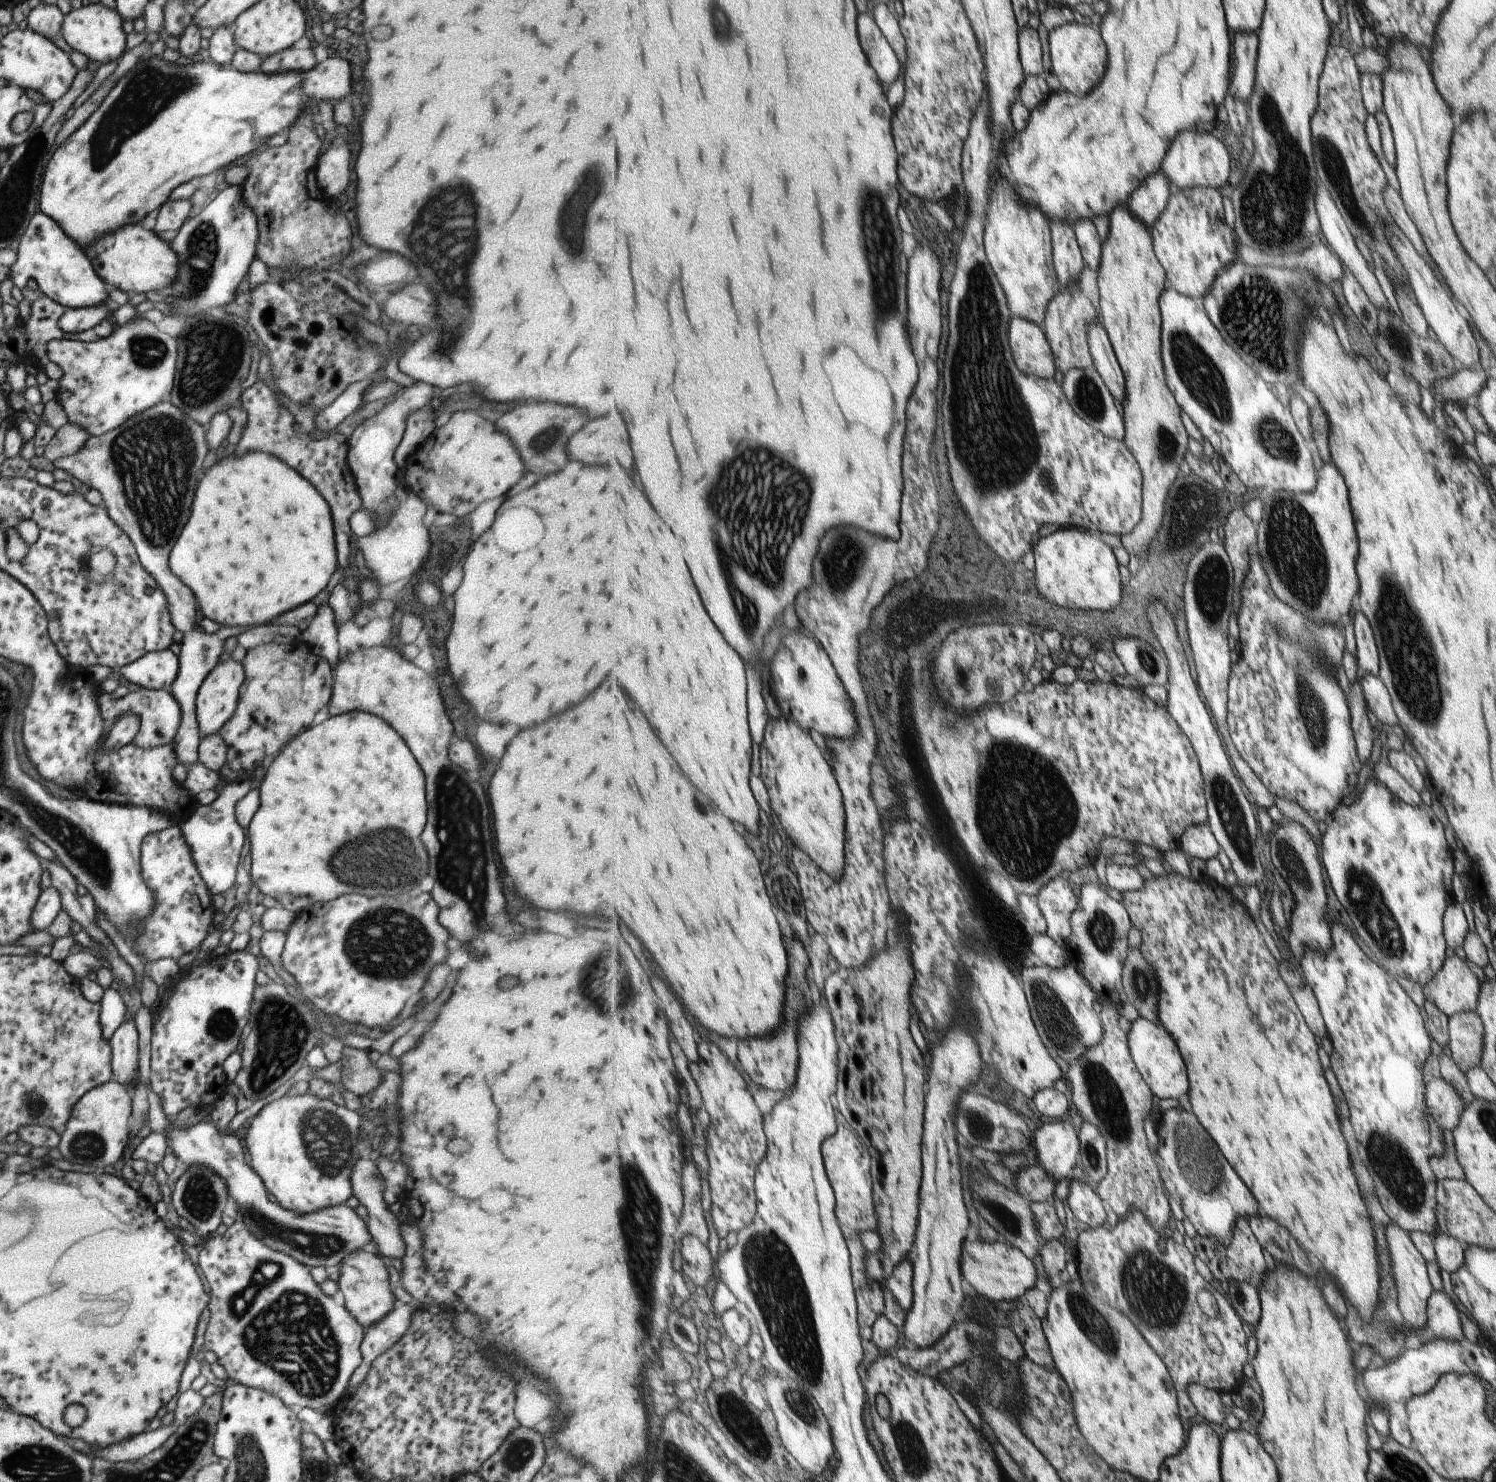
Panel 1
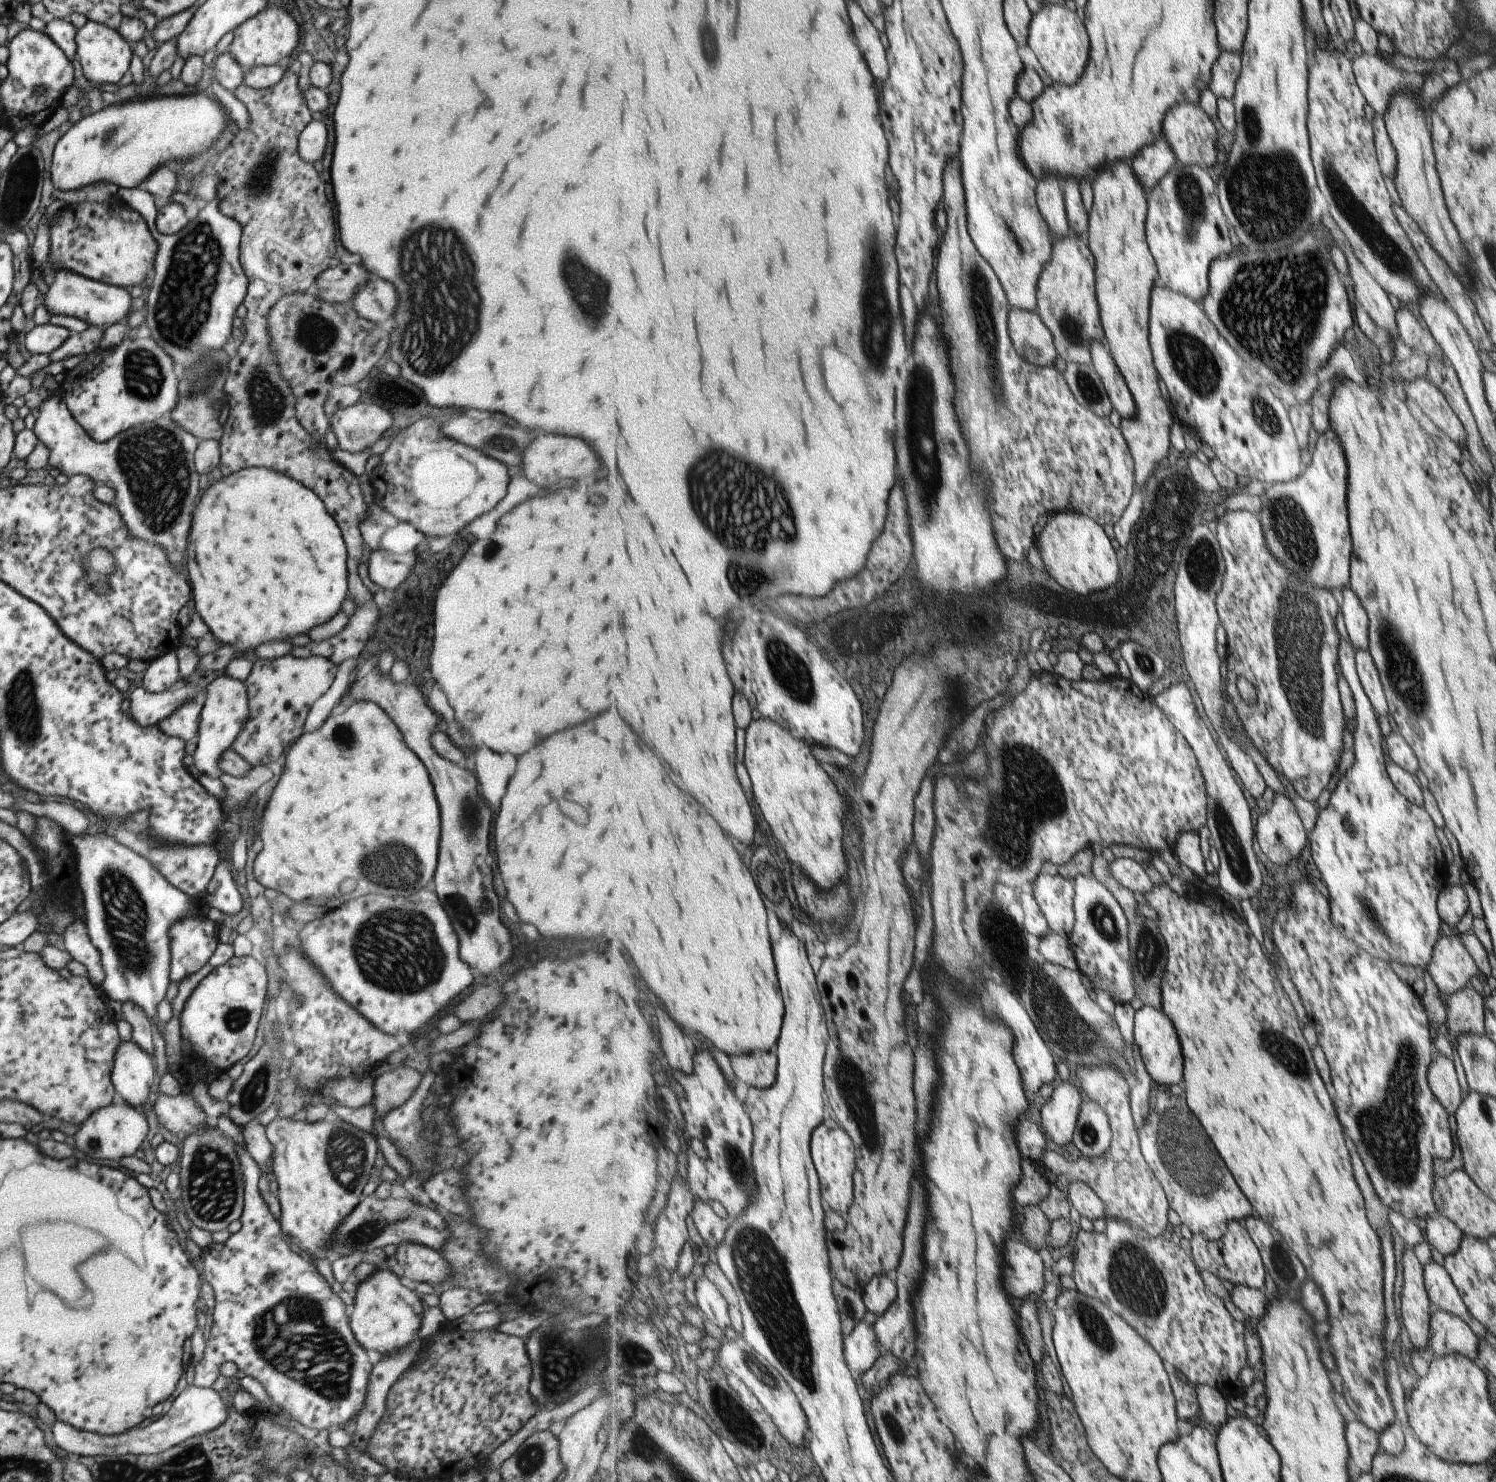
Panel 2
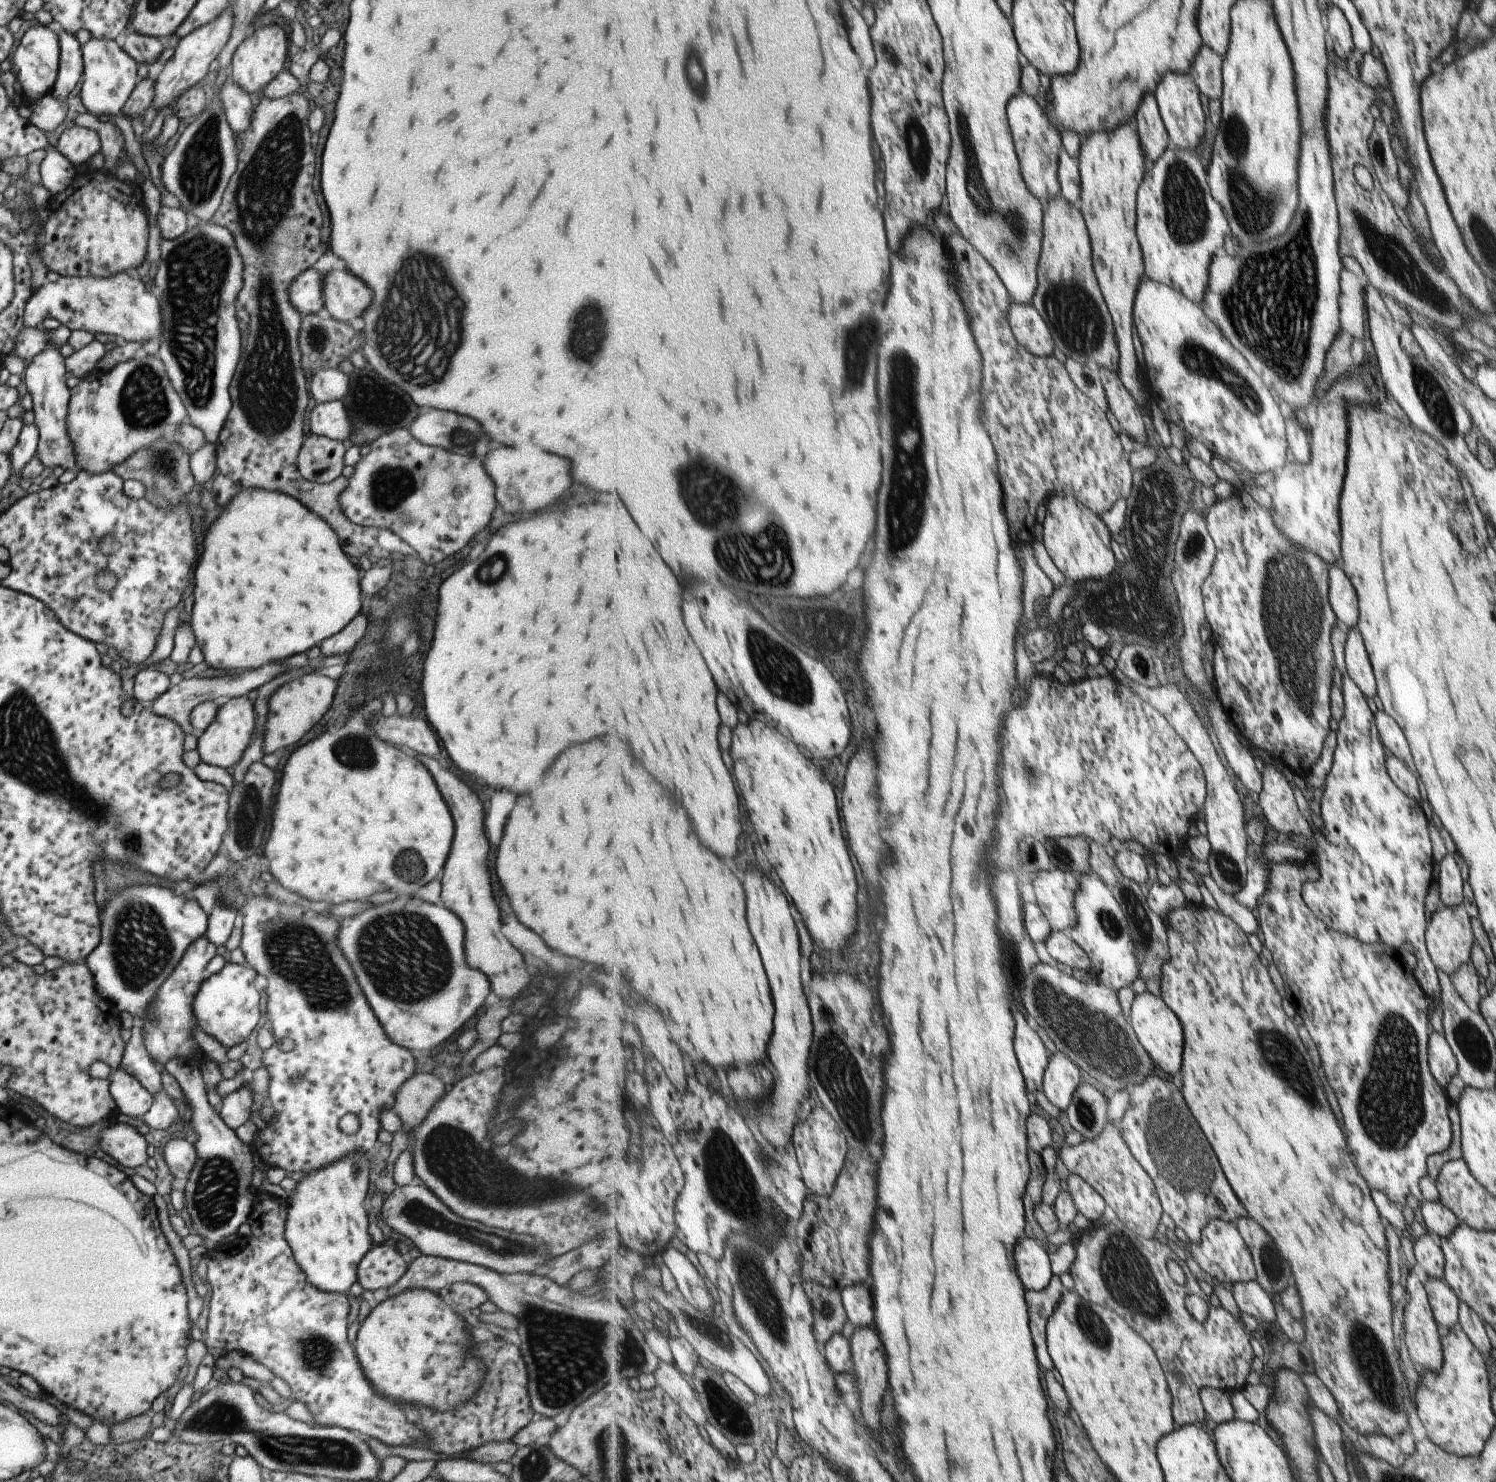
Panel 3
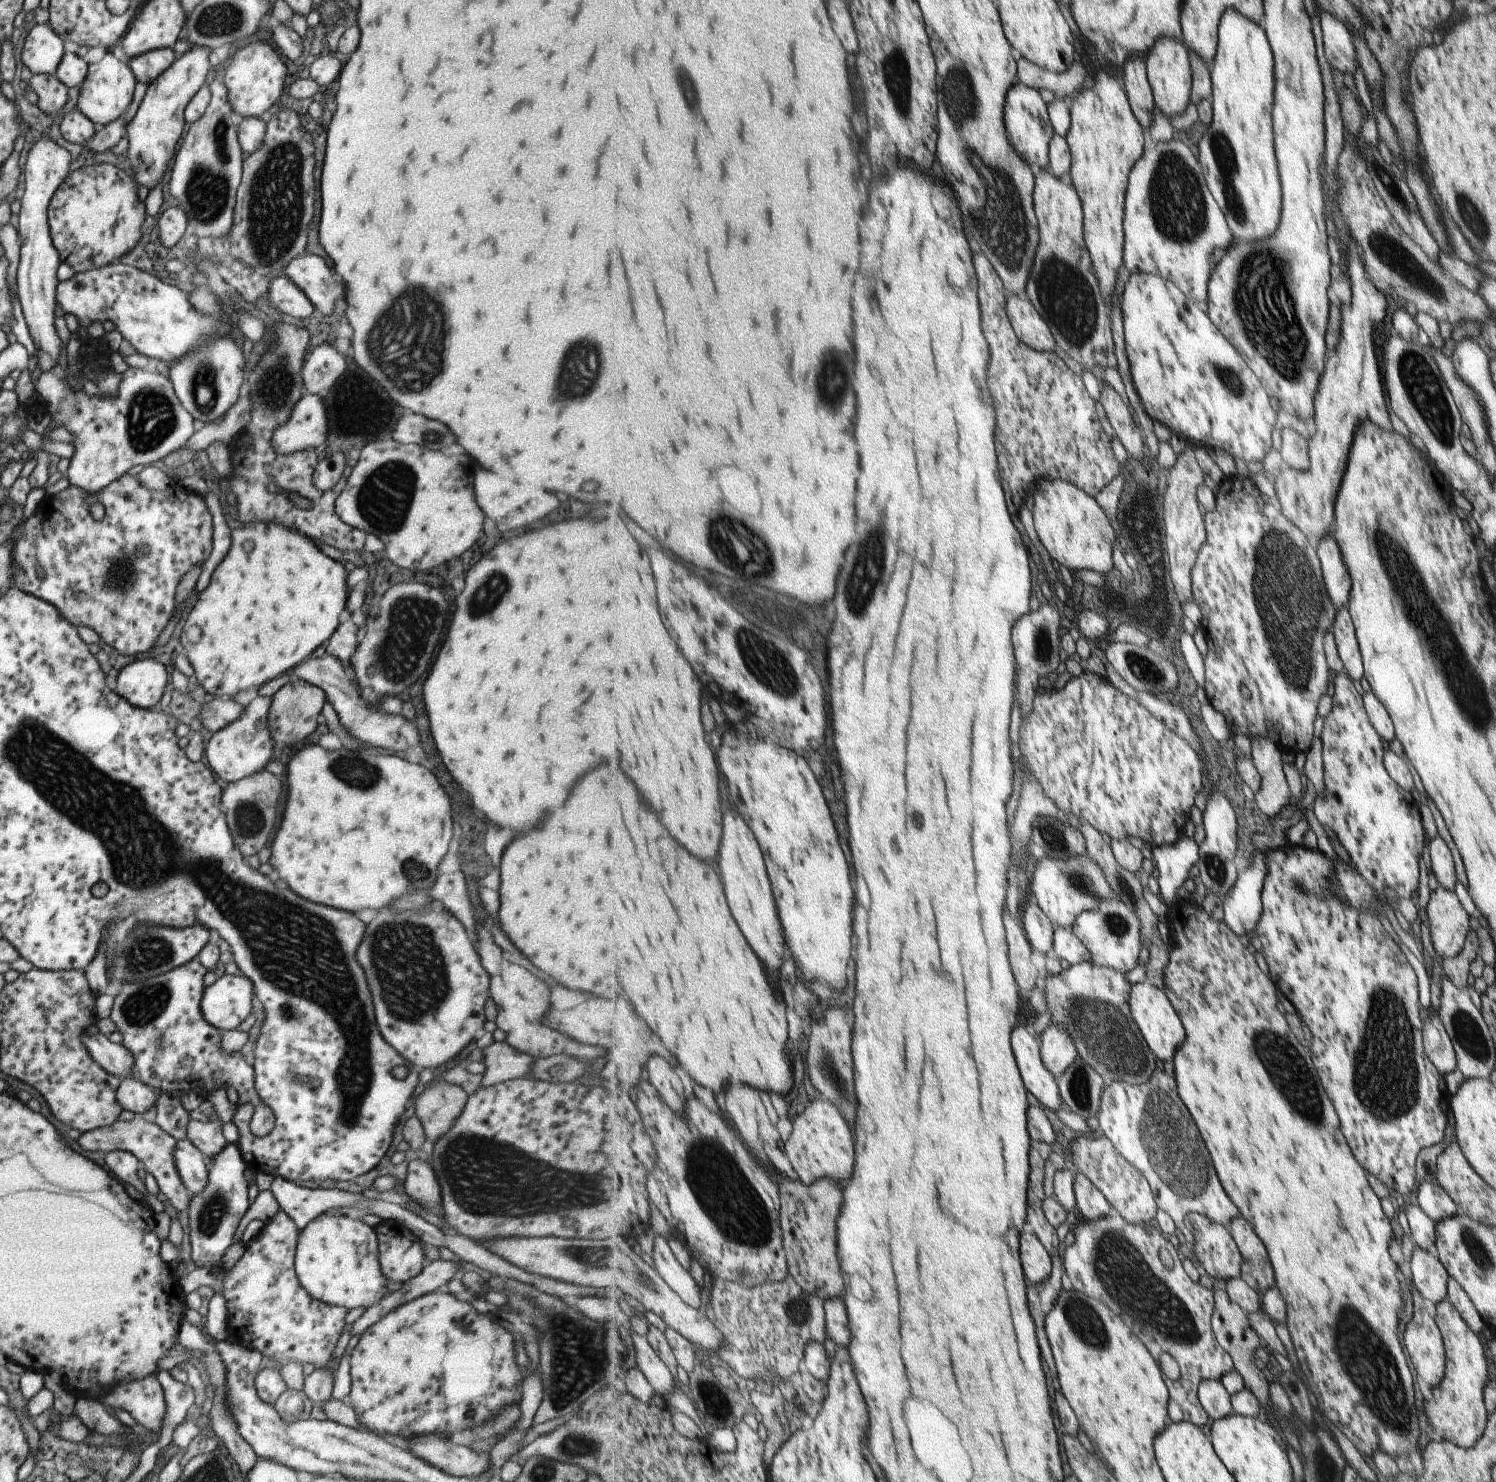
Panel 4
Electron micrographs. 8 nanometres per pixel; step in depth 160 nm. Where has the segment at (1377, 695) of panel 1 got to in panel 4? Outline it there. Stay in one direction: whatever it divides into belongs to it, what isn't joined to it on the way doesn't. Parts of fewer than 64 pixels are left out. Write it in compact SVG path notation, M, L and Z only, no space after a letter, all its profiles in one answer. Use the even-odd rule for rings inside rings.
M1346 607L1338 609L1336 621L1333 622L1333 630L1330 632L1333 632L1336 650L1344 668L1343 671L1349 674L1349 678L1355 682L1361 680L1364 677L1362 658L1354 635L1354 626Z

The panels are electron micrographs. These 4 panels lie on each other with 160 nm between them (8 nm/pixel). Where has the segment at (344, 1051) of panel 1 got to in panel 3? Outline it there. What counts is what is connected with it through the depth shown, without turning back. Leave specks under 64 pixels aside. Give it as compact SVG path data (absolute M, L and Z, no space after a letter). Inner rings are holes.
M428 1072L413 1073L394 1094L391 1111L399 1117L405 1129L413 1130L429 1112L429 1107L445 1092L445 1085Z

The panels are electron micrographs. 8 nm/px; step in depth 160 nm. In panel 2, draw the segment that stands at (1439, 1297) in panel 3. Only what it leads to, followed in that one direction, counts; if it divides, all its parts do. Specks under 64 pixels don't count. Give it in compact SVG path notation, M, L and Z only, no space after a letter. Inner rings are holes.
M1433 1310L1427 1348L1411 1350L1428 1364L1433 1357L1445 1355L1461 1355L1476 1364L1479 1348L1478 1338L1461 1319L1443 1311Z

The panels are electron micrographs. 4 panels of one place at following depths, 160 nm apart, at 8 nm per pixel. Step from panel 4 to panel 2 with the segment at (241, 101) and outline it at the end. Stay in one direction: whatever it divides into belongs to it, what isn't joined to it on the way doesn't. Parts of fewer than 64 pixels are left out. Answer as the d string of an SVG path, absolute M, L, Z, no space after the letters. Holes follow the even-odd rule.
M271 6L260 10L255 16L244 20L232 30L228 51L243 69L251 69L257 65L289 62L289 56L298 41L299 34L295 20L282 7Z

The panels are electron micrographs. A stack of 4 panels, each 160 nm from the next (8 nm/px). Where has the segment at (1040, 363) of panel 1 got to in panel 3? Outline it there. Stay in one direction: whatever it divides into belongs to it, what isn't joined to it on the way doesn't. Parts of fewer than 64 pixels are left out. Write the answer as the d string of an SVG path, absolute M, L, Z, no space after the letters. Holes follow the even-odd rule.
M1012 302L1010 326L1021 346L1038 357L1053 357L1056 342L1044 315L1032 303Z

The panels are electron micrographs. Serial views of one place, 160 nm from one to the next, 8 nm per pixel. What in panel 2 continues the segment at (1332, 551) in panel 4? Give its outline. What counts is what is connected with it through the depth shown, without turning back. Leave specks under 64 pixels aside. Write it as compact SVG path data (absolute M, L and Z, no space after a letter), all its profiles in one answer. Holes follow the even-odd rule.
M1345 588L1339 592L1341 601L1341 614L1348 638L1356 651L1368 650L1368 630L1365 610L1361 608L1359 599L1350 588Z

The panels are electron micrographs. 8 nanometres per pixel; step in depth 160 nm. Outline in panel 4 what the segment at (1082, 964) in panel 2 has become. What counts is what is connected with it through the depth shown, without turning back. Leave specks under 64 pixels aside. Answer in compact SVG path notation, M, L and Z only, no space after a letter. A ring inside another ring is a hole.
M1121 899L1101 900L1100 908L1080 914L1073 926L1074 933L1085 943L1092 954L1092 962L1100 967L1111 967L1123 974L1139 964L1143 948L1143 928L1139 917Z

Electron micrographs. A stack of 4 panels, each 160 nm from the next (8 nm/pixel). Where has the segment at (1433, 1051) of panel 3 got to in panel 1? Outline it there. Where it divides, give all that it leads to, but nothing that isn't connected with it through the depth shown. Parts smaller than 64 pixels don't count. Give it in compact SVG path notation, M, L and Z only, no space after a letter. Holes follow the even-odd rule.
M1431 1077L1425 1085L1425 1098L1429 1114L1439 1124L1439 1128L1452 1132L1465 1107L1458 1092L1442 1078Z

